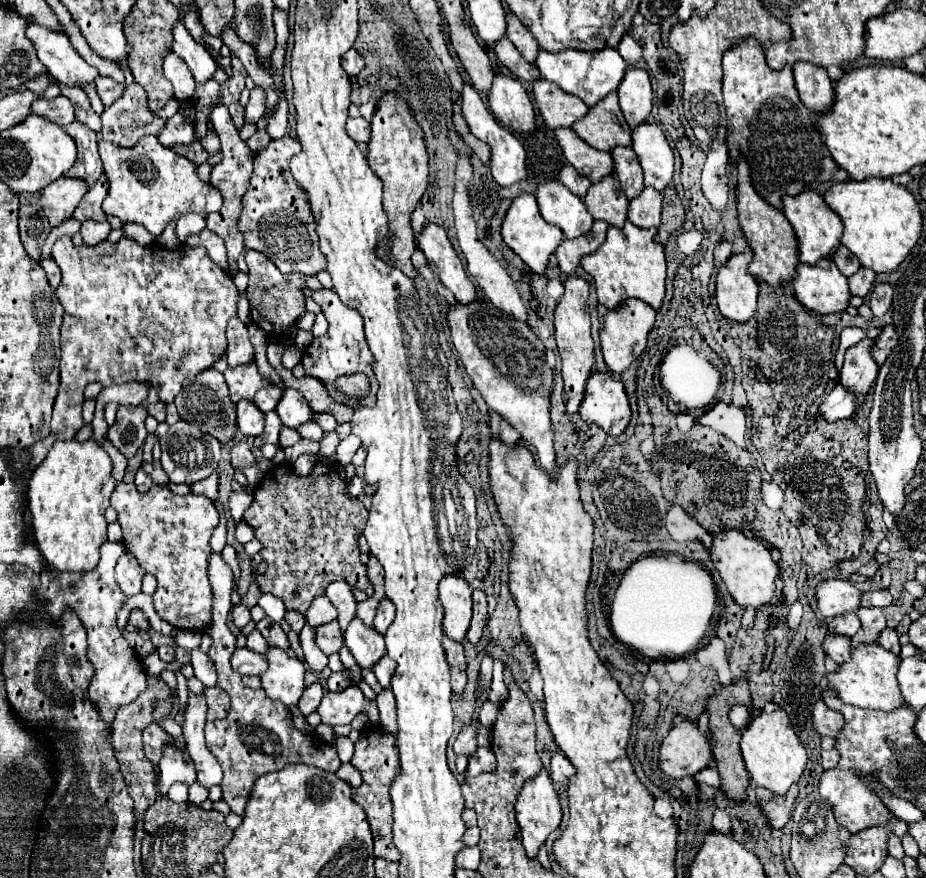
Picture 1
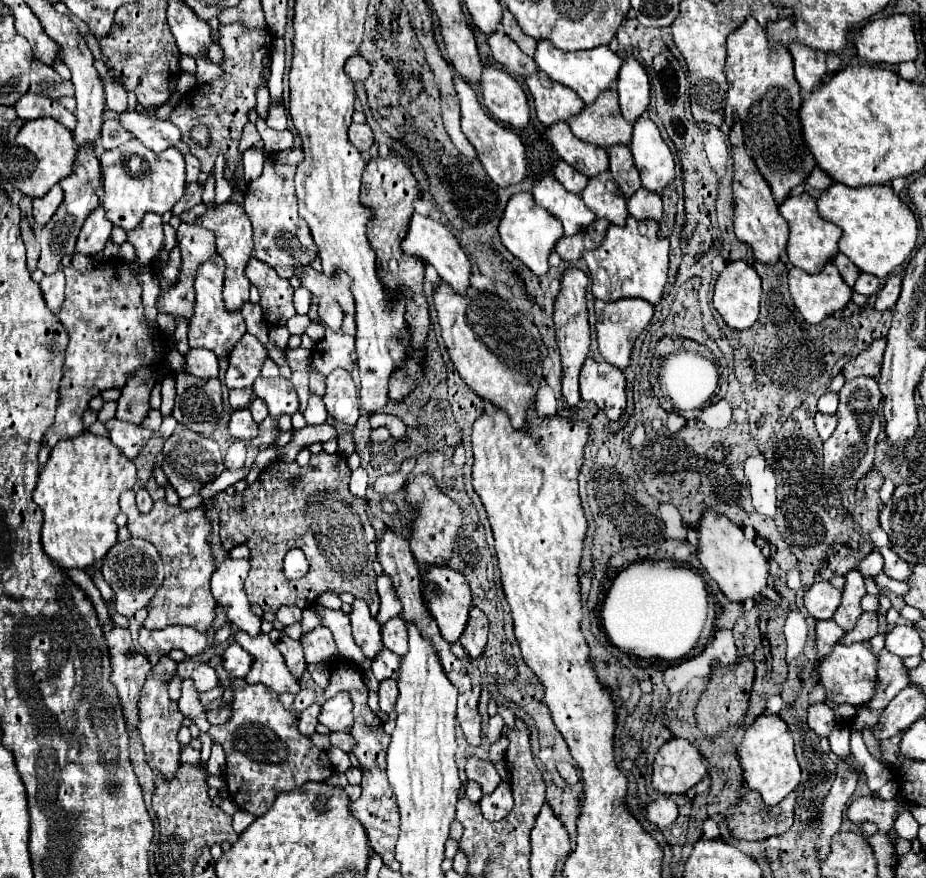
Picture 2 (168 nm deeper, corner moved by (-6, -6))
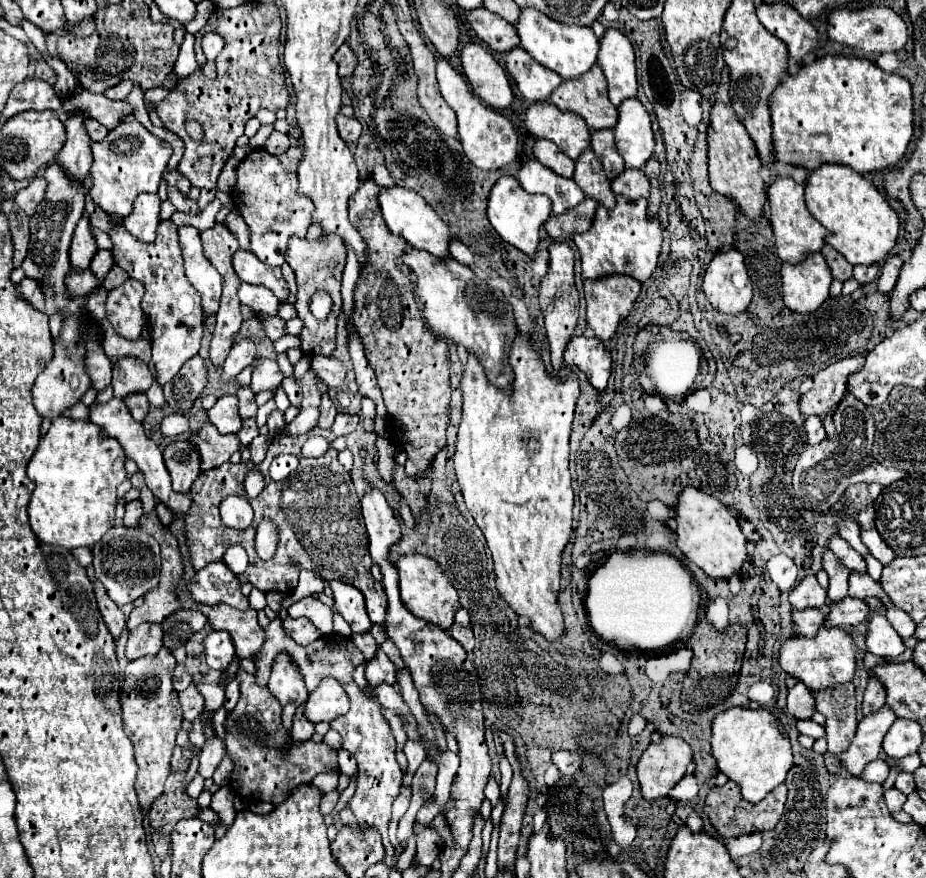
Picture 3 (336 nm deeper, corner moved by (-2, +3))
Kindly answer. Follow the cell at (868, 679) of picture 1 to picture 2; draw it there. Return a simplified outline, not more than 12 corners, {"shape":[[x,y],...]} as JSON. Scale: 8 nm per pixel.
{"shape":[[834,644],[814,670],[834,704],[864,706],[878,662],[864,644]]}

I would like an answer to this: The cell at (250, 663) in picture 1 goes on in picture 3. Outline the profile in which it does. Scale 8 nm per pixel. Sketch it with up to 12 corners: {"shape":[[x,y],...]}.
{"shape":[[226,631],[204,639],[206,663],[218,671],[236,659]]}

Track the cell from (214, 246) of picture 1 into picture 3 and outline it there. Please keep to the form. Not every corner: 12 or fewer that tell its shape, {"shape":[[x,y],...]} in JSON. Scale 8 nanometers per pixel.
{"shape":[[112,217],[114,263],[144,283],[156,381],[198,353],[204,317],[174,221],[142,243]]}

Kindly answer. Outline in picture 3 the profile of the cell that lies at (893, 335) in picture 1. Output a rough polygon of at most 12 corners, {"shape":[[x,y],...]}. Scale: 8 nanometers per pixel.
{"shape":[[866,355],[840,359],[814,375],[802,395],[806,417],[832,411]]}

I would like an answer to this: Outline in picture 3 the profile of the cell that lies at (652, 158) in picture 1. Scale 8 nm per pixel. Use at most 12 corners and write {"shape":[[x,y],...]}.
{"shape":[[638,99],[618,107],[616,149],[626,167],[644,169],[656,141]]}

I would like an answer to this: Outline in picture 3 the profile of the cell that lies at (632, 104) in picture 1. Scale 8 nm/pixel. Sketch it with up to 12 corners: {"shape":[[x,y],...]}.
{"shape":[[608,29],[598,65],[618,107],[636,97],[636,55],[630,39]]}

